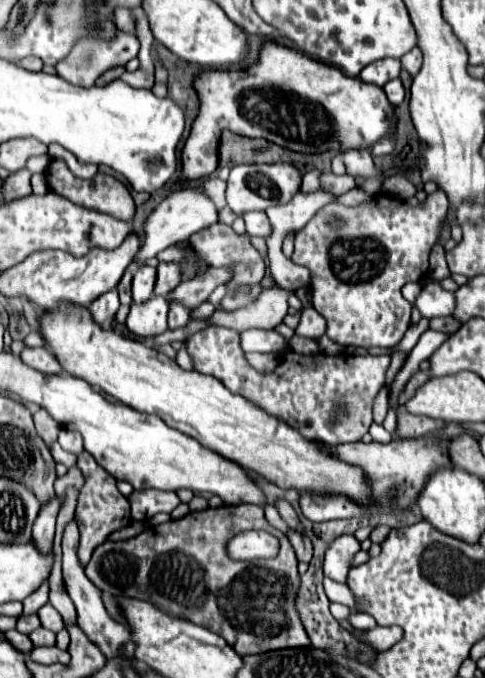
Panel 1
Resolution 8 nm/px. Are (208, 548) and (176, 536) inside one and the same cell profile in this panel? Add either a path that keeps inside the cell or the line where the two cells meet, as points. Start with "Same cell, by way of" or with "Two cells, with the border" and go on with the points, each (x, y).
Same cell, by way of (190, 549)

